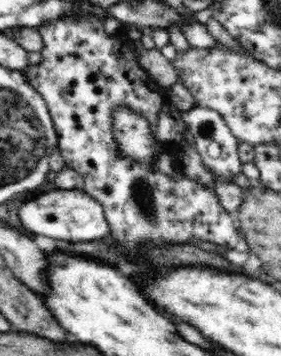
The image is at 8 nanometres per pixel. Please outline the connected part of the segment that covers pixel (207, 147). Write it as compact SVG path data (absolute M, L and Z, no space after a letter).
M194 106L190 110L181 113L185 122L186 130L191 132L195 139L195 147L201 155L204 165L212 172L219 176L221 182L232 182L237 174L243 170L241 159L239 159L238 142L223 117L215 110L209 108L200 108Z

